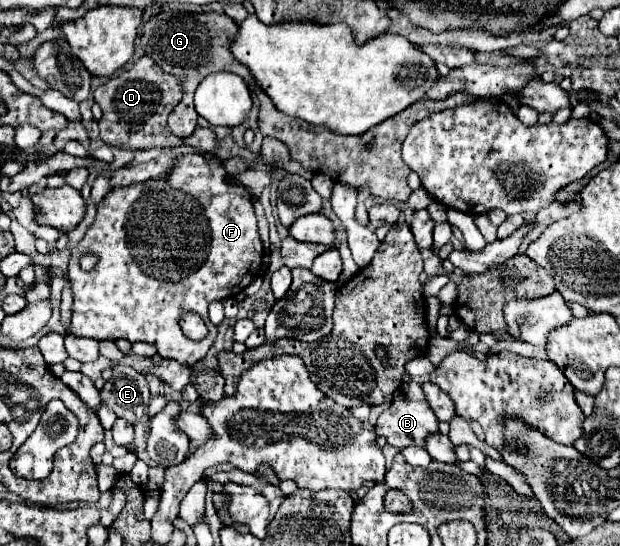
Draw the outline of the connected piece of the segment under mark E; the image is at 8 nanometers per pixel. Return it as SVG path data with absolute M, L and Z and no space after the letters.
M114 365L114 375L106 381L100 395L102 403L108 405L116 415L124 417L128 423L140 421L150 401L148 381L142 373L126 365Z

